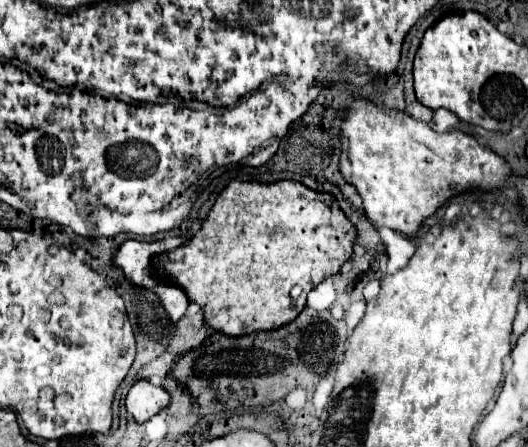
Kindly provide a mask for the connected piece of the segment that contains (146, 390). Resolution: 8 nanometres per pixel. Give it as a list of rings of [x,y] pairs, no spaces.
[[[139,380],[131,386],[125,406],[137,422],[147,422],[151,416],[161,412],[169,404],[169,394],[161,386],[153,386],[149,380]]]

